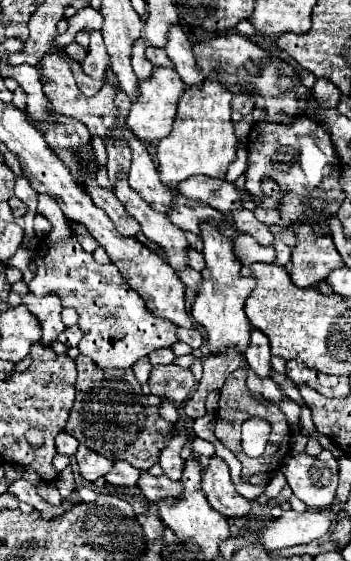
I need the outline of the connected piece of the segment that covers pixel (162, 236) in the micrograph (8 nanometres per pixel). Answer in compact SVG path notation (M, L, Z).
M118 174L116 198L124 204L126 212L138 220L144 236L156 242L160 248L164 248L168 264L174 270L186 268L188 266L188 258L186 258L188 242L184 238L184 232L178 230L178 226L174 226L166 218L166 214L160 214L154 208L150 208L146 202L142 202L142 198L130 188L126 178L128 178L126 174Z

